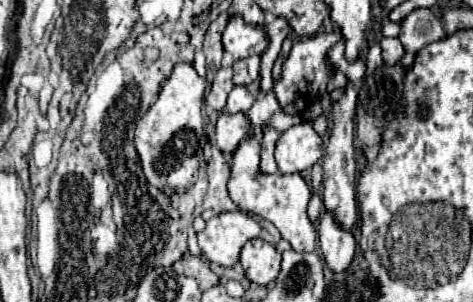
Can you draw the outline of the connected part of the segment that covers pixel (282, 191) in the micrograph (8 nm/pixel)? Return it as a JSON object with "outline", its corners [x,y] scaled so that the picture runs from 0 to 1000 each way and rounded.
{"outline":[[[526,450],[518,470],[505,477],[493,517],[488,589],[484,589],[484,649],[488,662],[526,709],[543,709],[581,742],[624,834],[662,834],[670,821],[670,762],[666,742],[653,728],[649,675],[658,662],[658,623],[636,589],[636,576],[548,576],[548,457]]]}

